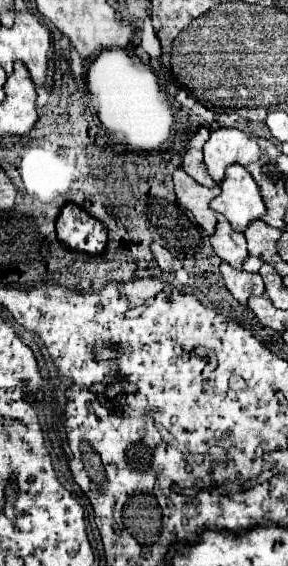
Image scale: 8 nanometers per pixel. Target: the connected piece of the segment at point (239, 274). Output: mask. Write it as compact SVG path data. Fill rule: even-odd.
M221 264L221 274L223 274L227 290L235 296L235 300L239 304L247 304L247 298L251 294L261 296L265 292L263 280L261 280L259 274L251 274L251 272L245 272L245 270L235 270L229 264Z

